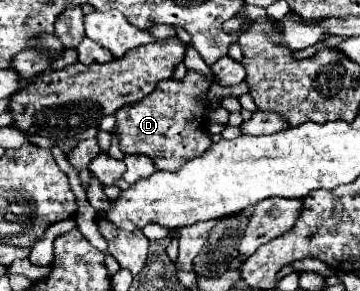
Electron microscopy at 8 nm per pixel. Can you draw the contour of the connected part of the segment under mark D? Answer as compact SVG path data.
M188 70L182 80L168 78L168 80L158 82L158 86L146 98L142 98L142 102L122 106L122 110L116 112L116 134L120 140L120 150L124 154L150 156L158 170L176 170L184 162L202 156L202 152L206 148L210 148L210 144L212 144L212 138L206 132L206 114L204 114L204 110L206 110L204 100L208 96L210 84L212 84L212 80L206 74L196 72L196 70Z

